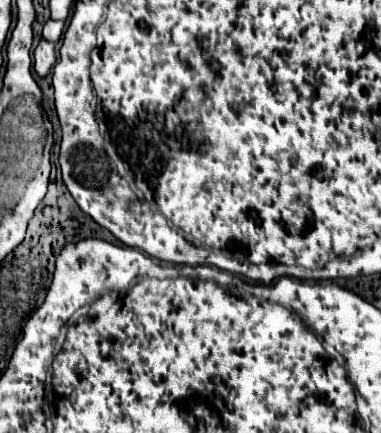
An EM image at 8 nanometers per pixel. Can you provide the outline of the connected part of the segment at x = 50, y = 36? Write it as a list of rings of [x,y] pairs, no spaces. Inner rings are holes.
[[[47,21],[43,27],[43,39],[57,43],[61,33],[63,33],[63,25],[65,25],[63,21]]]

